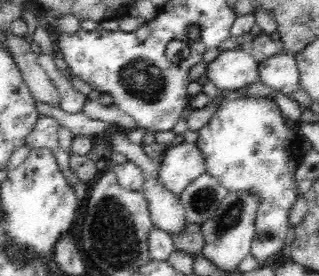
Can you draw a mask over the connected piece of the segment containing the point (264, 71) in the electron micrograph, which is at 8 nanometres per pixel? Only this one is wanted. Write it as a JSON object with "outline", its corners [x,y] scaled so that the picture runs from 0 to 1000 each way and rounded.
{"outline":[[[871,188],[809,221],[809,279],[859,330],[903,351],[944,319],[940,250],[915,192]]]}

